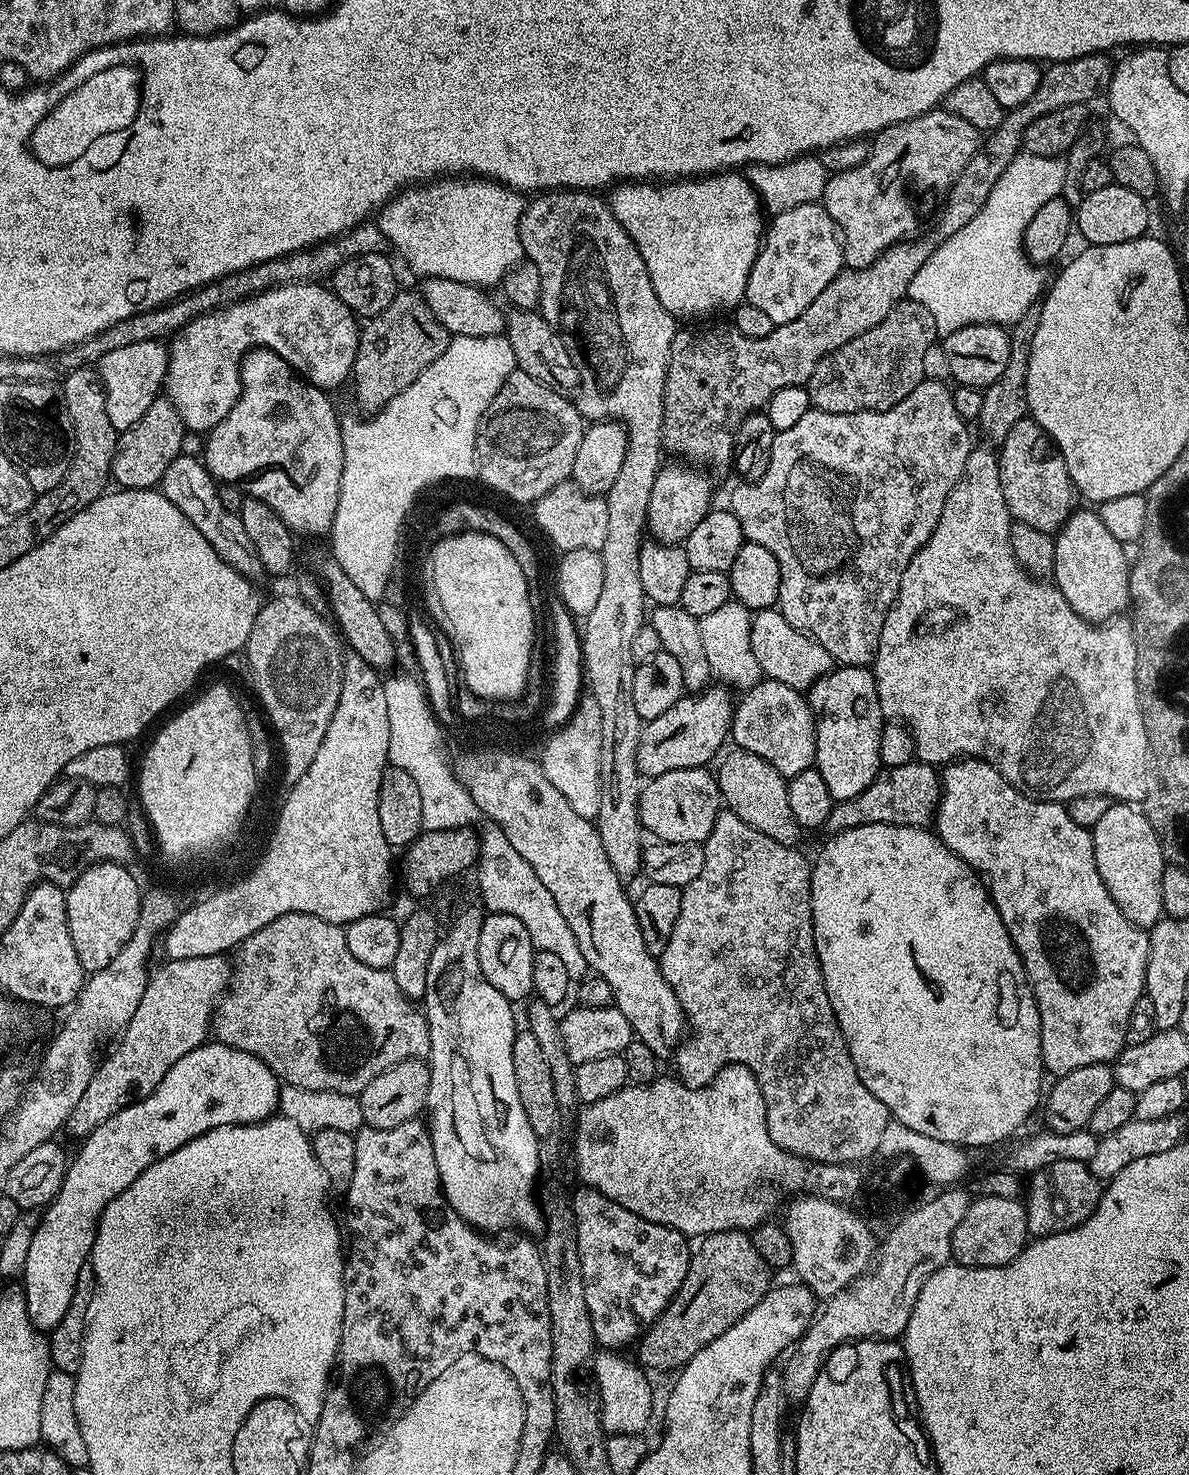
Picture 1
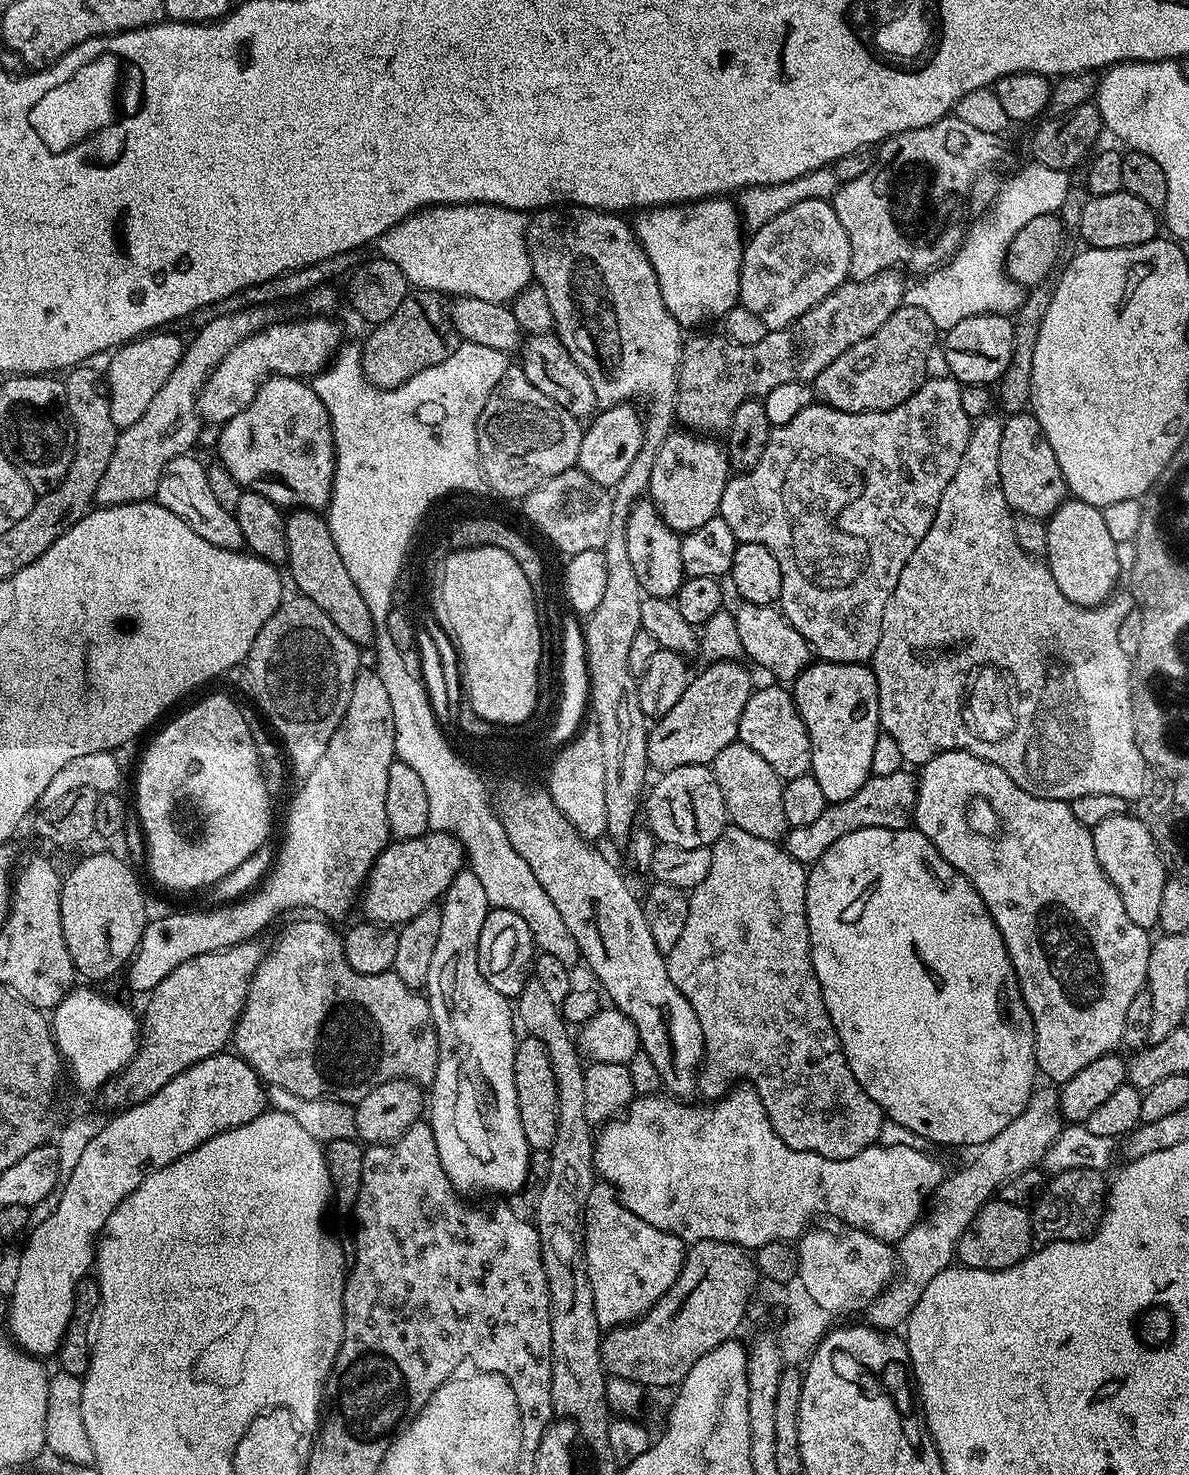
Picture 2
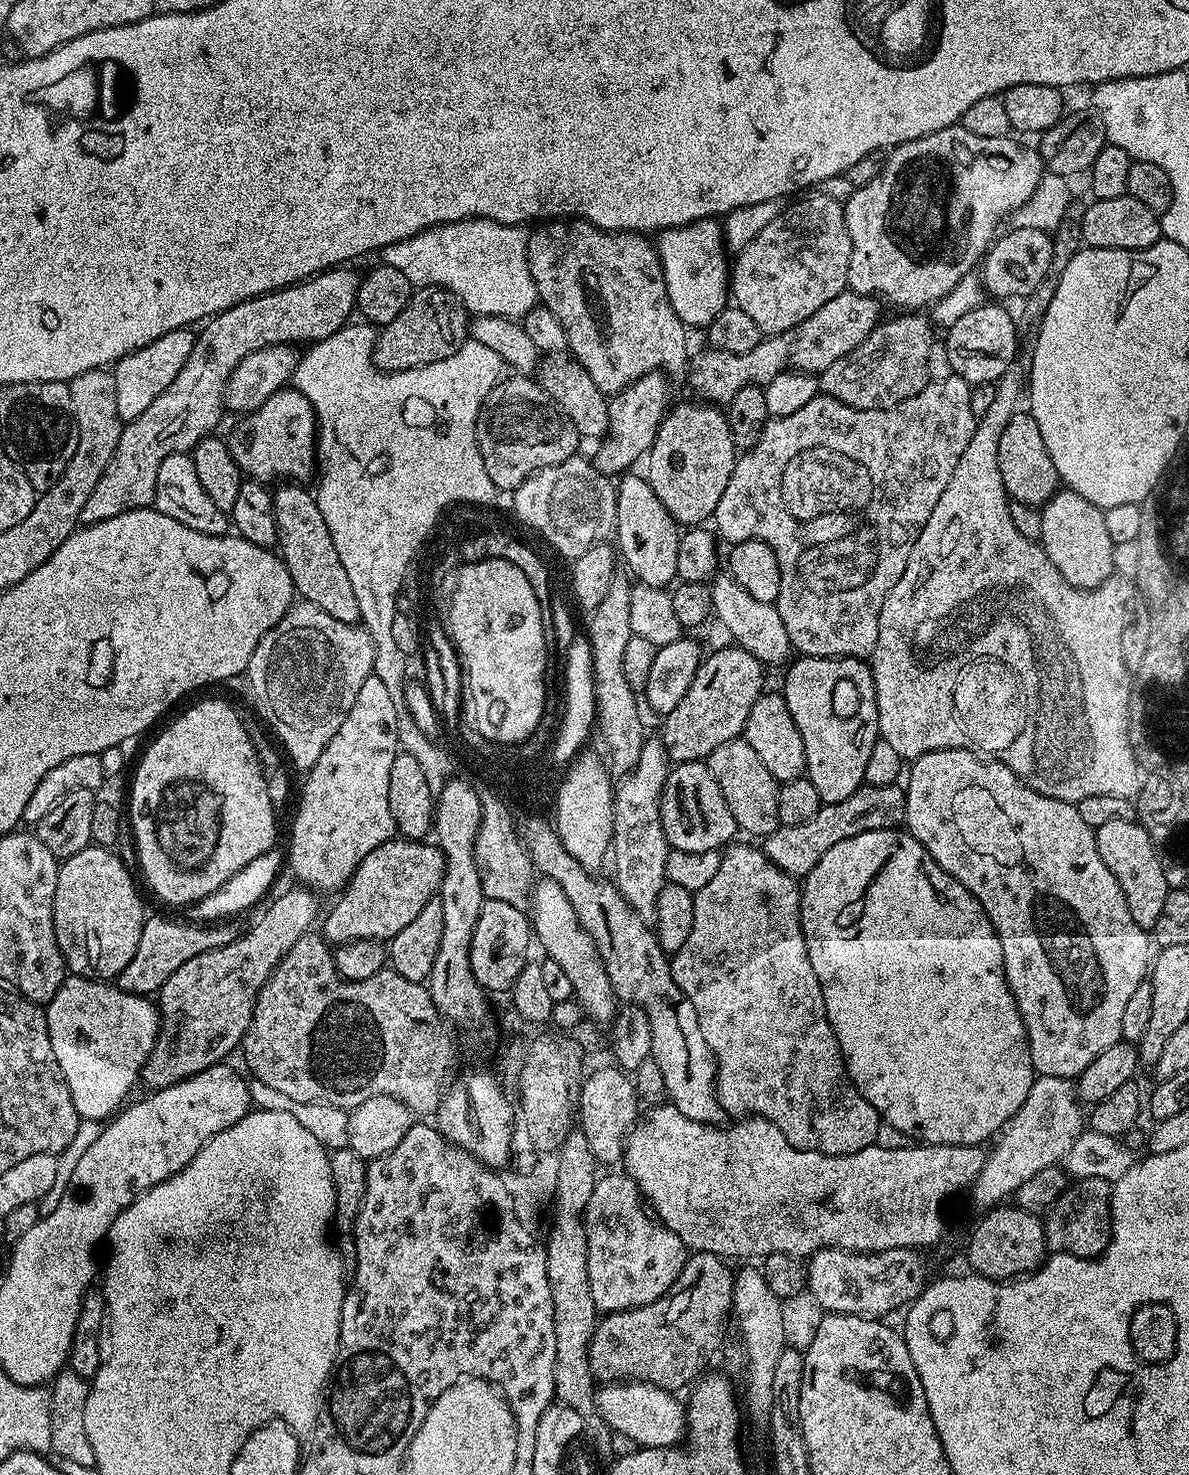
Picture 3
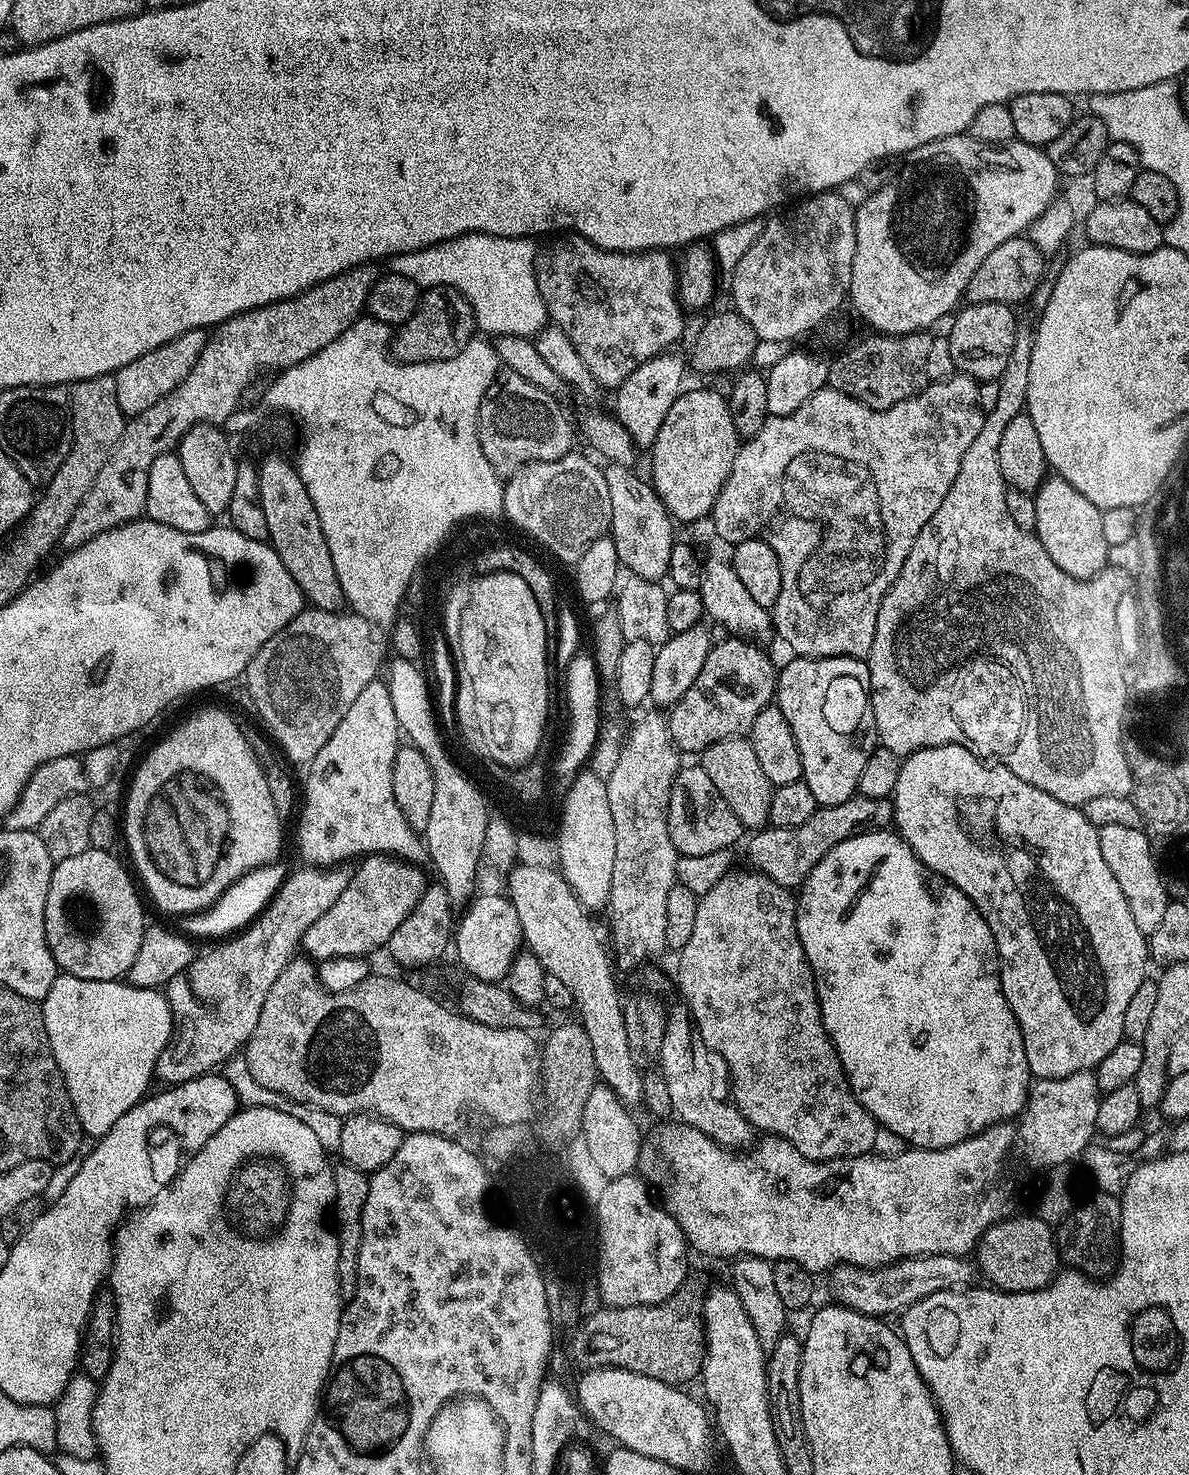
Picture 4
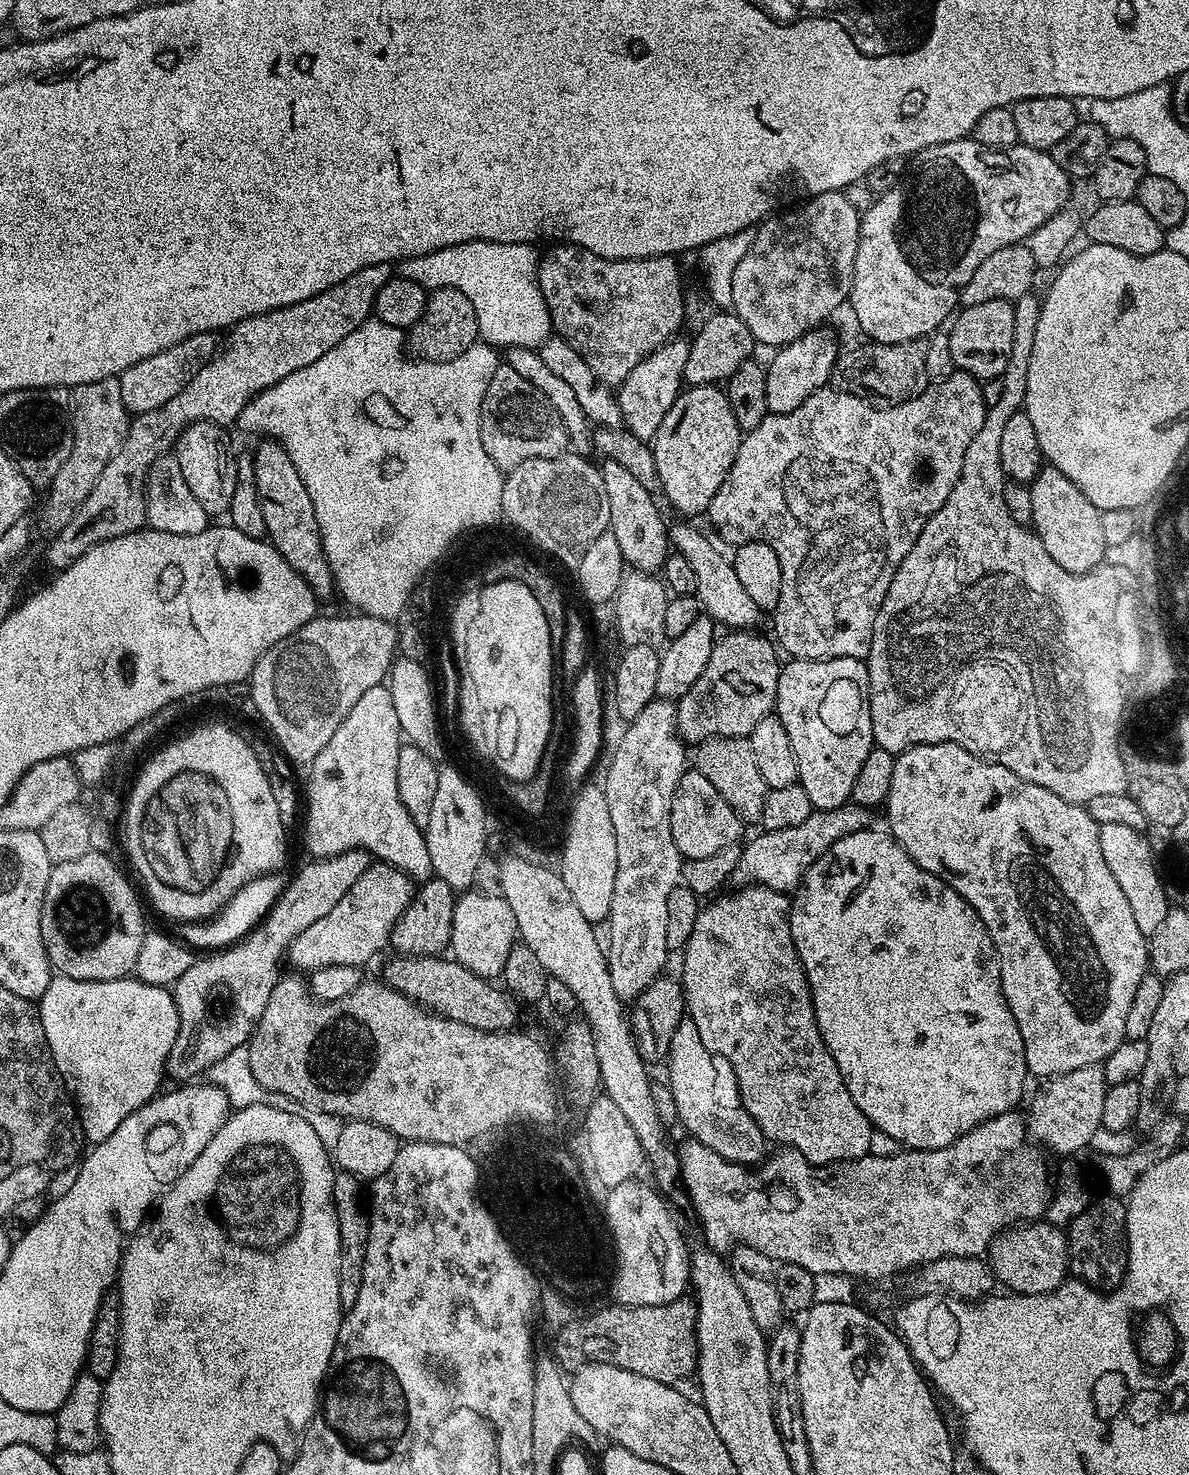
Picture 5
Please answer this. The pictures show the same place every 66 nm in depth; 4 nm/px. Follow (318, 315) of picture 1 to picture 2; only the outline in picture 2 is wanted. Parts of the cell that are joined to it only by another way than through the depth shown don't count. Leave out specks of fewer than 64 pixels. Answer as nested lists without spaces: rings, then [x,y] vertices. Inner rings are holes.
[[[316,318],[320,320],[288,320],[285,324],[269,323],[267,326],[248,336],[241,344],[234,346],[225,356],[221,356],[220,363],[209,371],[204,387],[199,389],[196,406],[201,421],[208,420],[215,426],[223,426],[234,414],[242,414],[246,406],[254,400],[254,394],[258,394],[261,384],[269,376],[295,376],[297,378],[312,378],[317,372],[323,372],[328,367],[333,356],[341,347],[340,328],[332,318]]]

